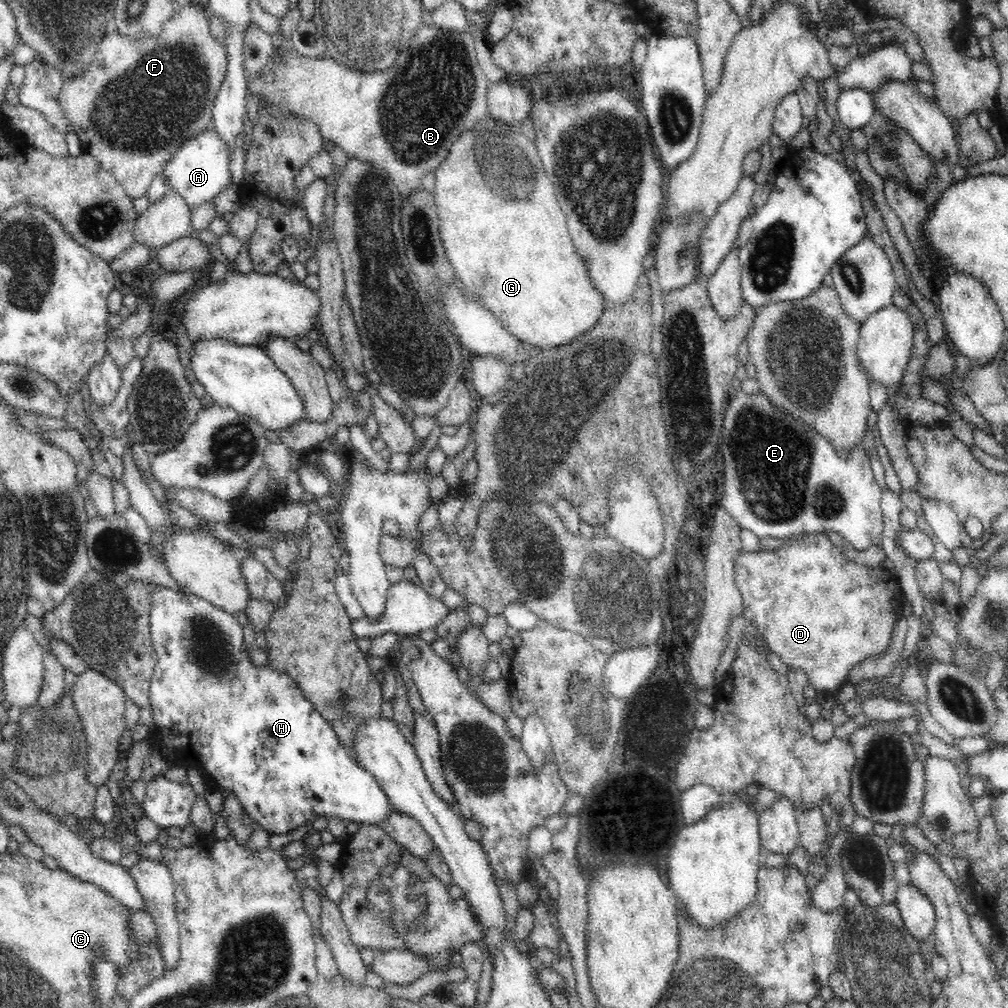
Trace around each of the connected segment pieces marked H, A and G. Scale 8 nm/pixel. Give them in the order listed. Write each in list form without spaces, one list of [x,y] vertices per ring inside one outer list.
[[[154,585],[154,588],[150,590],[150,596],[148,598],[148,619],[149,619],[149,631],[150,631],[150,638],[151,638],[151,650],[154,650],[154,658],[155,658],[155,664],[154,664],[154,673],[152,676],[152,679],[150,680],[150,698],[148,698],[148,709],[150,709],[150,713],[152,713],[152,719],[154,719],[154,723],[156,723],[156,730],[152,732],[152,736],[154,738],[158,738],[158,742],[160,742],[161,745],[164,745],[167,750],[168,756],[171,758],[173,762],[179,763],[179,761],[175,760],[174,753],[176,750],[182,750],[182,748],[192,748],[192,768],[197,768],[199,772],[202,773],[204,778],[207,780],[208,783],[210,783],[216,790],[219,792],[228,792],[232,795],[234,795],[234,798],[239,800],[239,803],[243,806],[243,810],[247,812],[247,815],[251,820],[253,820],[254,823],[257,823],[259,826],[261,826],[264,830],[269,832],[269,836],[272,836],[273,834],[286,834],[289,832],[292,832],[292,830],[296,830],[299,826],[302,826],[303,824],[314,822],[317,818],[320,818],[320,816],[326,816],[326,818],[341,818],[342,820],[346,821],[352,821],[359,824],[362,824],[362,822],[366,824],[373,824],[374,826],[378,826],[378,822],[382,820],[384,816],[390,810],[393,810],[392,806],[390,806],[390,803],[386,800],[386,795],[382,792],[382,787],[378,786],[378,783],[375,782],[374,777],[368,773],[368,771],[365,771],[362,767],[358,766],[358,763],[356,760],[352,760],[349,757],[349,752],[346,750],[345,744],[341,741],[340,736],[337,735],[337,732],[330,726],[329,721],[327,721],[323,716],[314,708],[314,705],[309,701],[308,696],[305,696],[305,692],[302,690],[301,686],[298,685],[298,682],[294,681],[294,678],[292,676],[288,676],[288,674],[278,671],[276,668],[272,668],[269,663],[263,666],[254,666],[252,664],[252,660],[250,660],[250,654],[248,653],[249,646],[244,646],[244,628],[238,624],[238,620],[236,619],[236,615],[234,615],[232,612],[226,612],[226,609],[224,608],[218,608],[217,606],[214,606],[210,601],[206,600],[205,598],[202,598],[201,596],[198,596],[197,594],[190,594],[182,591],[181,589],[176,588],[166,588],[165,585]]]
[[[207,125],[202,132],[192,136],[178,149],[169,163],[165,164],[163,176],[170,192],[182,193],[186,197],[186,203],[192,208],[213,200],[225,191],[232,182],[230,176],[230,160],[232,151],[229,141],[213,127]]]
[[[486,116],[478,121],[473,129],[458,136],[458,140],[454,142],[447,159],[434,171],[436,184],[433,194],[434,199],[437,200],[441,239],[448,260],[453,266],[458,281],[465,288],[465,292],[468,292],[487,306],[499,318],[501,323],[522,342],[534,344],[534,346],[544,350],[570,344],[574,339],[586,334],[595,324],[598,324],[606,308],[605,296],[590,278],[588,264],[585,263],[585,260],[582,260],[580,252],[573,245],[566,215],[557,200],[553,181],[546,174],[534,141],[528,140],[518,129]]]

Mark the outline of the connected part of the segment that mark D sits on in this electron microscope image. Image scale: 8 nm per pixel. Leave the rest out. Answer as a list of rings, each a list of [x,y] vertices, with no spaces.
[[[824,533],[804,534],[780,548],[760,548],[738,558],[736,564],[736,584],[745,605],[743,617],[757,629],[768,648],[780,655],[788,668],[806,672],[808,683],[817,692],[840,692],[845,685],[852,684],[851,670],[867,658],[883,657],[894,624],[902,618],[905,593],[896,573],[882,565],[872,567],[849,560]]]

